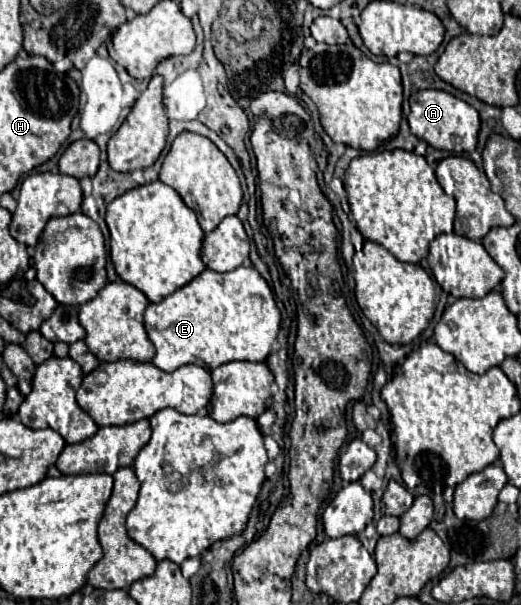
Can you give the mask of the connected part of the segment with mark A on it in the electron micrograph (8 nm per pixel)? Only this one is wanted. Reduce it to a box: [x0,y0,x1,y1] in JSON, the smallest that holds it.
[410,90,480,152]

